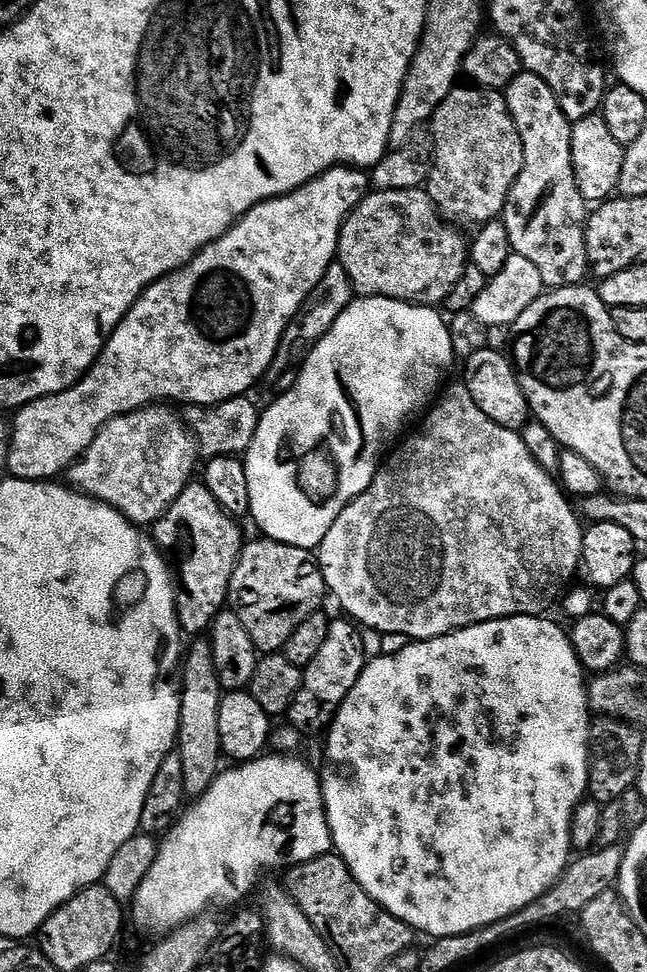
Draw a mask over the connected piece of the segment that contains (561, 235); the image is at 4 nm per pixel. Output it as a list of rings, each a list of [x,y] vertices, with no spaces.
[[[521,71],[508,83],[506,99],[524,151],[522,170],[502,213],[511,251],[537,268],[545,289],[583,285],[584,272],[586,276],[589,271],[584,249],[586,201],[576,189],[572,170],[572,124],[550,86],[532,72]]]

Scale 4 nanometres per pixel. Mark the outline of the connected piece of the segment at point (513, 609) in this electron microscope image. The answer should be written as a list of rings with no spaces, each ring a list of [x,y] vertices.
[[[459,391],[449,400],[437,399],[431,405],[430,411],[423,417],[425,420],[420,432],[414,433],[412,437],[409,435],[399,445],[400,452],[393,451],[383,461],[370,486],[358,498],[351,500],[342,510],[342,514],[338,514],[334,526],[330,526],[326,538],[320,543],[318,563],[328,584],[328,592],[336,595],[337,602],[349,612],[345,613],[365,629],[368,627],[376,632],[389,632],[392,636],[408,636],[404,638],[415,642],[433,640],[469,628],[472,624],[501,620],[507,616],[539,616],[547,613],[552,599],[556,595],[557,599],[569,587],[568,579],[575,572],[577,575],[581,567],[584,528],[573,505],[572,508],[568,505],[569,499],[562,491],[561,485],[540,467],[530,450],[526,450],[524,437],[519,431],[503,428],[498,426],[498,422],[486,418],[486,414],[482,414],[482,410],[474,406],[468,391]]]

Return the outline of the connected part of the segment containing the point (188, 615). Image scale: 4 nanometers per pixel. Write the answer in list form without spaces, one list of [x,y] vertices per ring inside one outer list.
[[[189,482],[182,490],[182,494],[178,494],[176,501],[156,521],[154,544],[174,565],[174,584],[178,589],[176,622],[181,633],[189,632],[192,636],[198,635],[199,632],[207,633],[216,615],[225,607],[228,587],[232,581],[236,563],[240,560],[242,547],[240,528],[236,524],[239,523],[236,523],[224,509],[218,506],[214,494],[210,494],[210,490],[202,482]]]

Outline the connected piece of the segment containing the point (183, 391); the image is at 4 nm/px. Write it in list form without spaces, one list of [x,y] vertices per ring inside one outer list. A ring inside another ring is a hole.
[[[351,166],[330,168],[293,192],[255,204],[189,264],[149,284],[122,323],[105,339],[100,355],[73,388],[32,400],[15,413],[16,421],[10,424],[7,475],[17,480],[48,482],[59,477],[56,476],[59,472],[67,473],[90,442],[94,442],[102,426],[139,408],[165,402],[211,406],[248,394],[260,379],[265,379],[286,326],[337,259],[344,219],[369,192],[367,171]]]

